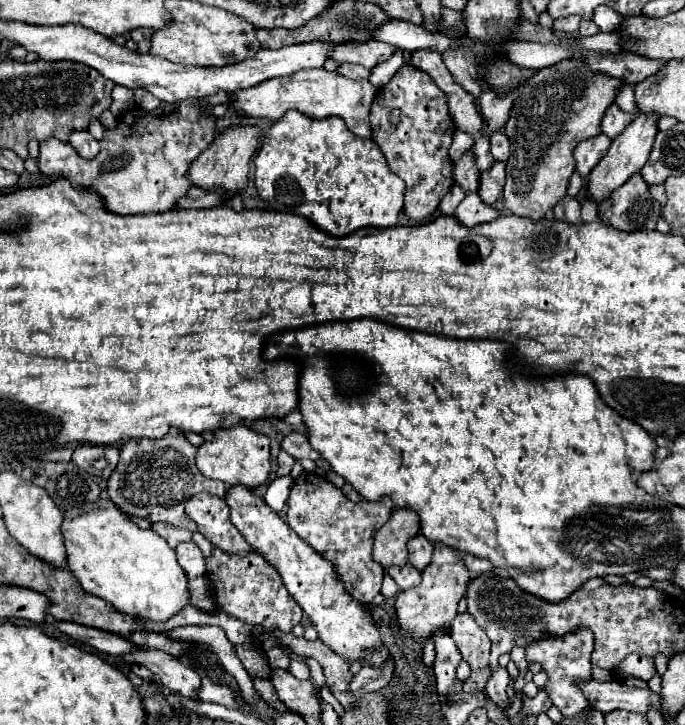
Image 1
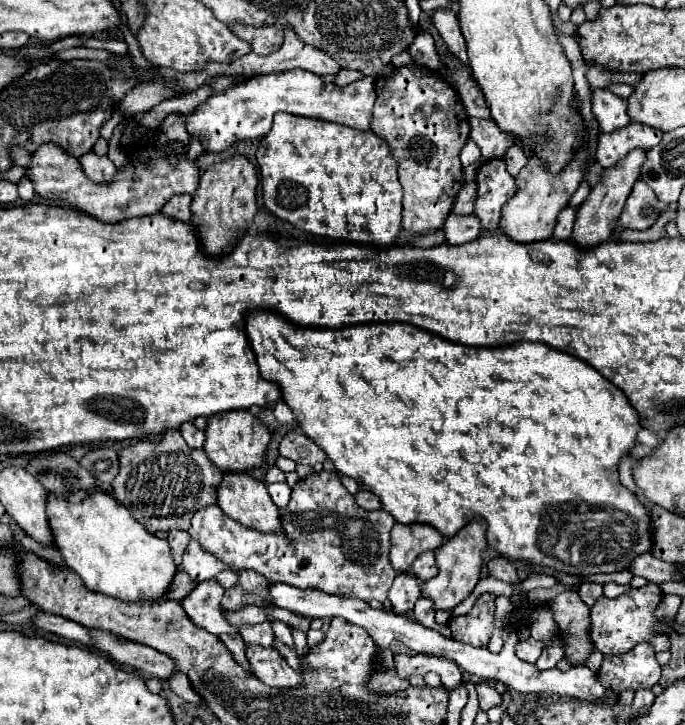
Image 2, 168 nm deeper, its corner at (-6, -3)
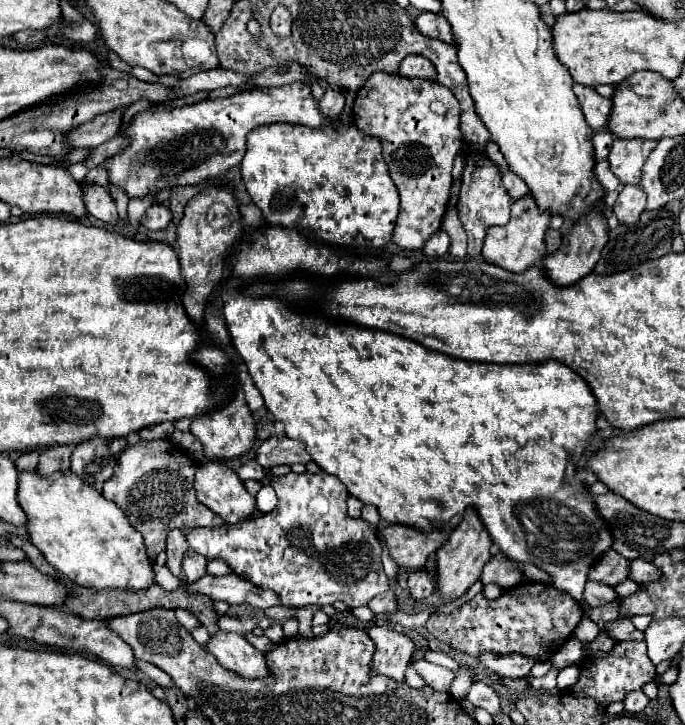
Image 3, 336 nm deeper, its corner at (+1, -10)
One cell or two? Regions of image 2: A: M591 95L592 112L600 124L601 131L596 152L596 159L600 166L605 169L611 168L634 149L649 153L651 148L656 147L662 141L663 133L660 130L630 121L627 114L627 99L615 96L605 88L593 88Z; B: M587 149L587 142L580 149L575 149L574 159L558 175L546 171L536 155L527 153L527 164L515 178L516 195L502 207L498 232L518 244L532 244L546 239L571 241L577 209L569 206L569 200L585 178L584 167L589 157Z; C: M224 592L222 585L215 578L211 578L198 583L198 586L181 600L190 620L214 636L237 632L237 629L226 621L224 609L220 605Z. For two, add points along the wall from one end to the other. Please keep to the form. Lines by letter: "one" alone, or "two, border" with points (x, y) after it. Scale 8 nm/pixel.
A: two, border (631, 123), (616, 130), (601, 133)
B: two, border (568, 204), (556, 216), (552, 233), (553, 238)
C: one

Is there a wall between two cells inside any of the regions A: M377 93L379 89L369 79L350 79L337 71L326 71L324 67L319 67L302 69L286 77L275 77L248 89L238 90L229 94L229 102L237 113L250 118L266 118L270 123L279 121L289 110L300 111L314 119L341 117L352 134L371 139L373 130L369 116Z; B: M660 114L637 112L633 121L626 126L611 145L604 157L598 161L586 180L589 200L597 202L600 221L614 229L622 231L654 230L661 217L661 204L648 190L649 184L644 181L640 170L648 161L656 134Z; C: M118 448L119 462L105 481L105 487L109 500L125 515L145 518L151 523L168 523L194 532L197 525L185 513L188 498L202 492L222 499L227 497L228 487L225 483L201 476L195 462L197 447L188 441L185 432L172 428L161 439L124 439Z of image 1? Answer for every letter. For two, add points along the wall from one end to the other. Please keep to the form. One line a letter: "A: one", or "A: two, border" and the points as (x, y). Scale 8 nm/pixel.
A: one
B: two, border (638, 172), (632, 174), (620, 186), (611, 190), (597, 202)
C: one

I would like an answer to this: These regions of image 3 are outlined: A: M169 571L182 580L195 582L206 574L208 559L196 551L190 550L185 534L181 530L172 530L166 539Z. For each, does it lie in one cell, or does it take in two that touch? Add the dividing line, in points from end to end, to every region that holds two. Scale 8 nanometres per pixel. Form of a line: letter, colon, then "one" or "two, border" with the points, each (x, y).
A: two, border (189, 550), (181, 559), (183, 579)

